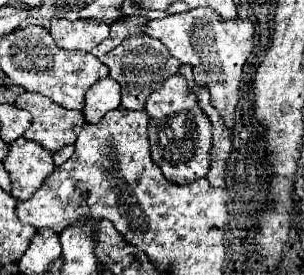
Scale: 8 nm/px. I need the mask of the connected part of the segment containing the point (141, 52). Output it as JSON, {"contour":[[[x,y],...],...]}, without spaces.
{"contour":[[[145,33],[127,37],[117,49],[109,51],[99,61],[109,67],[109,77],[115,79],[123,87],[123,103],[121,105],[131,111],[141,111],[145,107],[145,99],[149,97],[149,93],[155,91],[153,87],[161,87],[163,81],[167,77],[175,75],[181,67],[181,63],[169,55],[169,51],[165,49],[165,45],[161,45],[161,41],[157,41]]]}

